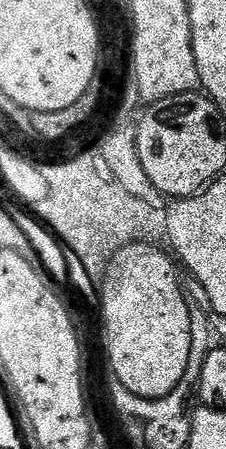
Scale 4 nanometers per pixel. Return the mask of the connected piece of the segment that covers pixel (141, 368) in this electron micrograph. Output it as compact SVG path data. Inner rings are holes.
M124 249L120 257L116 257L116 265L112 265L112 277L108 277L108 293L98 298L100 313L104 316L104 345L108 348L108 361L112 364L111 376L117 377L127 391L146 400L161 400L174 391L190 367L190 318L184 313L184 301L180 301L180 293L176 290L176 277L172 277L172 265L156 253L156 249Z

